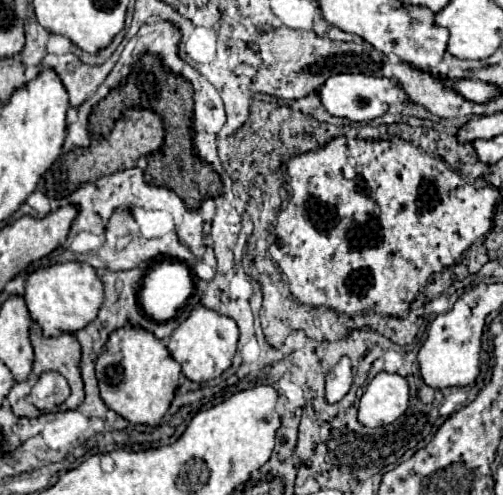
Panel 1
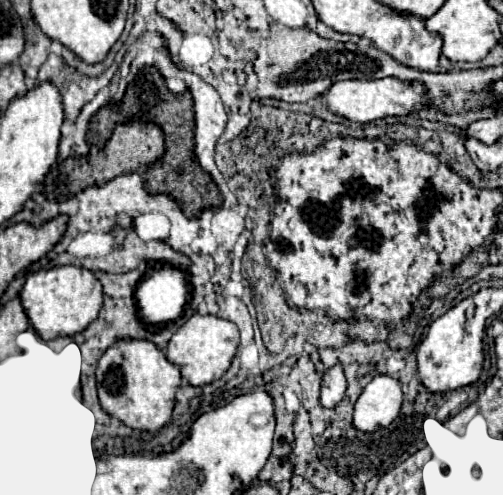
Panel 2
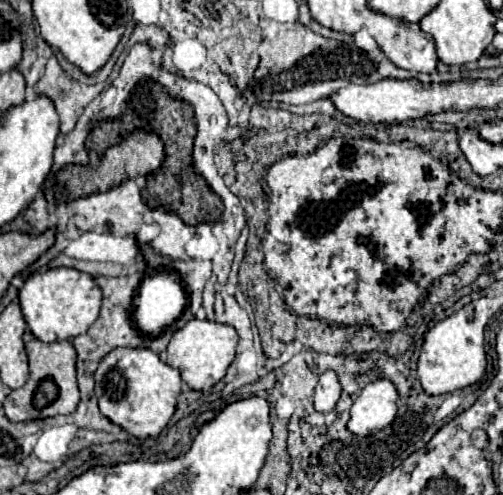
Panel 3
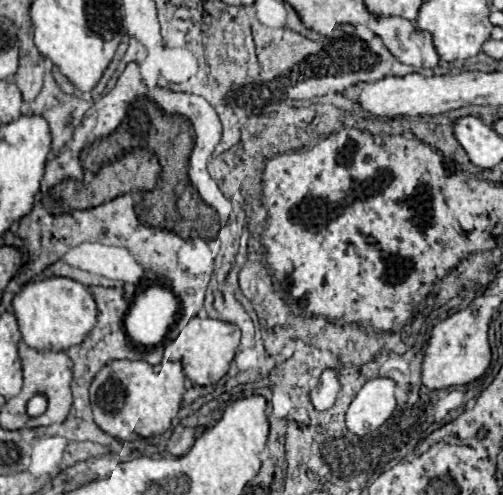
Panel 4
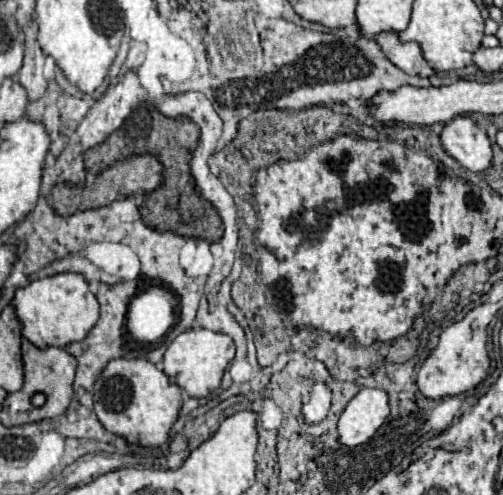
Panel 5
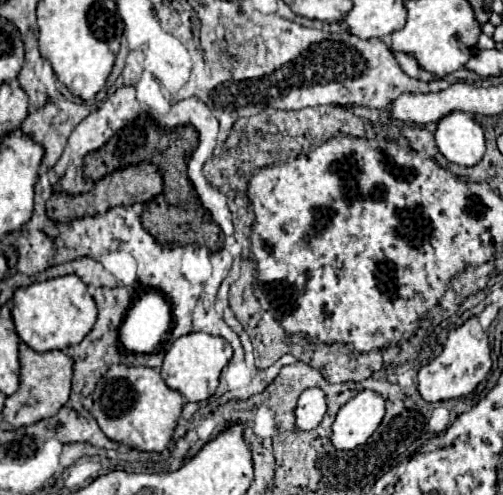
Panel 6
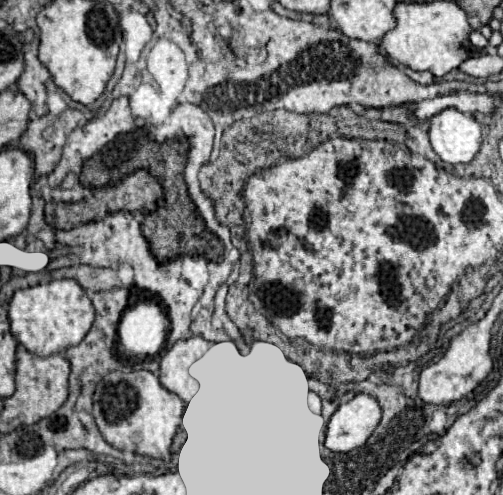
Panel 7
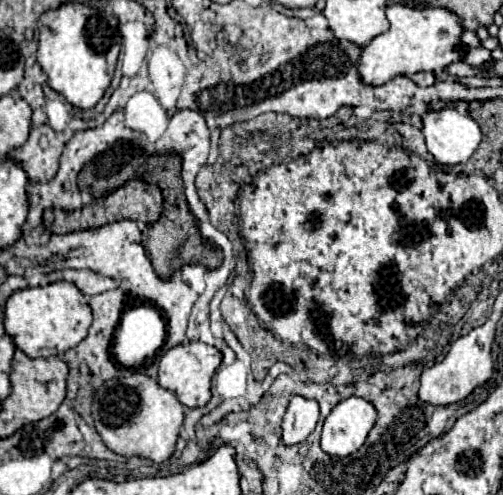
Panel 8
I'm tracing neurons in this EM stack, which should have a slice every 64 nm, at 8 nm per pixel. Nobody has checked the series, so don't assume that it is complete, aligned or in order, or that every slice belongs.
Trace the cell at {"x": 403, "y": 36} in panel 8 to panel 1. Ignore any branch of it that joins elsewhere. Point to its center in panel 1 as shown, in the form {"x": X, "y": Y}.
{"x": 477, "y": 27}

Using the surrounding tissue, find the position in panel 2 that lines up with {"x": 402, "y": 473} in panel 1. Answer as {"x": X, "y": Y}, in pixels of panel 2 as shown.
{"x": 402, "y": 473}

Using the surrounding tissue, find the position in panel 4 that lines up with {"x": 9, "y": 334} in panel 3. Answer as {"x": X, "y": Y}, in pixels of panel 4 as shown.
{"x": 5, "y": 341}

